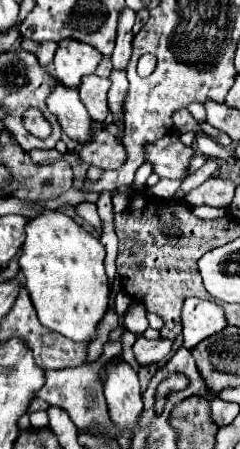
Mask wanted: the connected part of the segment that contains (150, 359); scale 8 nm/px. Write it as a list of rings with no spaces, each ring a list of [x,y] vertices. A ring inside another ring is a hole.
[[[140,336],[134,342],[134,356],[138,360],[140,366],[144,364],[158,364],[160,360],[164,360],[170,354],[170,340],[158,338],[158,340],[146,340],[144,336]]]

